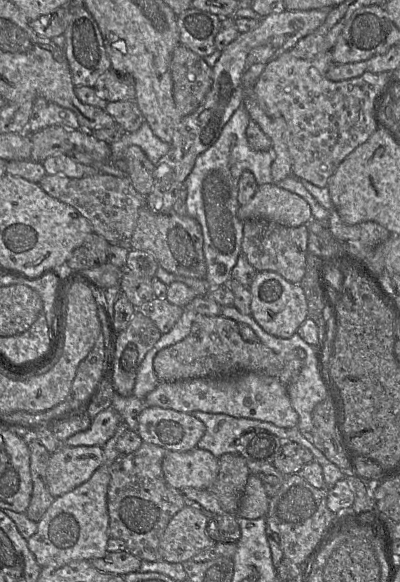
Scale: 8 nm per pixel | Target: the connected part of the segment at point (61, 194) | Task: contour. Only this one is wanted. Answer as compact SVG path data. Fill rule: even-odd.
M104 172L82 178L47 174L39 185L50 196L78 210L91 223L93 232L116 245L130 240L145 198L134 189L127 176L116 177Z

